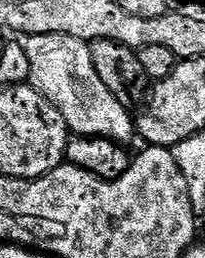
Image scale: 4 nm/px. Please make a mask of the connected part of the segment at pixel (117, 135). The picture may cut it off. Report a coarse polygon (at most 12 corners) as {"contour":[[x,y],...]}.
{"contour":[[30,35],[30,84],[77,137],[128,143],[129,106],[94,71],[90,44]]}

